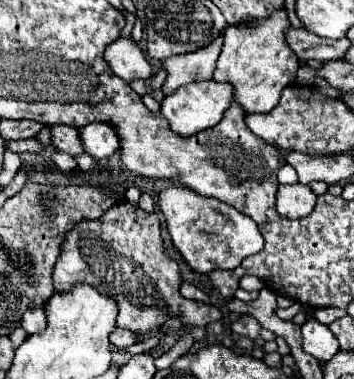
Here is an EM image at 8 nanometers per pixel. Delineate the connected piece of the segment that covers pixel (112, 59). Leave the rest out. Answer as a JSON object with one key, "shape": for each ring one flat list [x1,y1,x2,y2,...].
{"shape":[[122,36,106,48,106,62,112,72,126,82,136,78,148,80,152,76,150,62,144,58,138,42,134,42,130,36]]}

